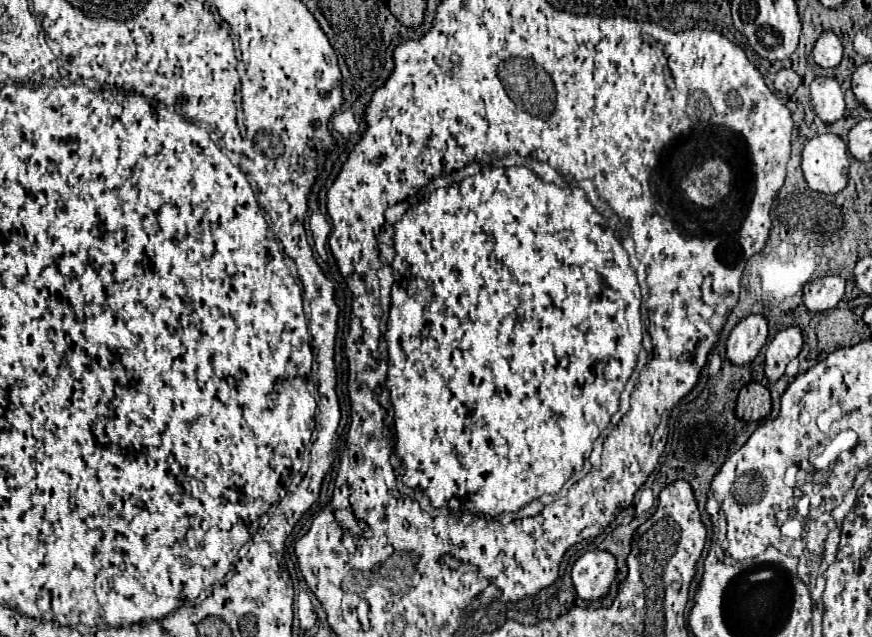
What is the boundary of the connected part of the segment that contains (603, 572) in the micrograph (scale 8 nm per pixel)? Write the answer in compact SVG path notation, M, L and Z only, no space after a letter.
M589 550L571 568L571 580L581 600L597 600L609 592L615 578L615 558L603 550Z

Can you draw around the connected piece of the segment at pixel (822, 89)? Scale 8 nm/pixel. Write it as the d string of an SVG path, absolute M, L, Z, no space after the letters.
M827 76L815 78L811 82L811 106L823 122L837 122L845 114L845 100L839 82Z

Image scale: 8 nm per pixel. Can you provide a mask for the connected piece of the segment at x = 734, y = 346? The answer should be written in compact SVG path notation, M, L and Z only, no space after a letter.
M759 314L743 318L729 334L725 344L725 356L735 366L753 362L763 344L767 342L767 320Z

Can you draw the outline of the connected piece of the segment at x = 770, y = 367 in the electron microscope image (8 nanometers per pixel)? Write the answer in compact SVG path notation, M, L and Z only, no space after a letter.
M797 326L777 332L777 336L767 344L765 350L765 376L769 378L769 382L777 382L783 376L785 366L799 356L801 346L803 336Z

